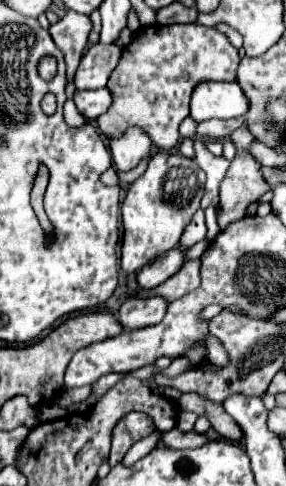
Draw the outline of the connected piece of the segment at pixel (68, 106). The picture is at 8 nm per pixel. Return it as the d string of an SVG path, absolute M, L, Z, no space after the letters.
M68 99L68 101L64 103L64 119L66 119L68 125L84 125L84 123L86 123L84 115L78 113L78 109L74 107L74 101L72 101L72 99Z

